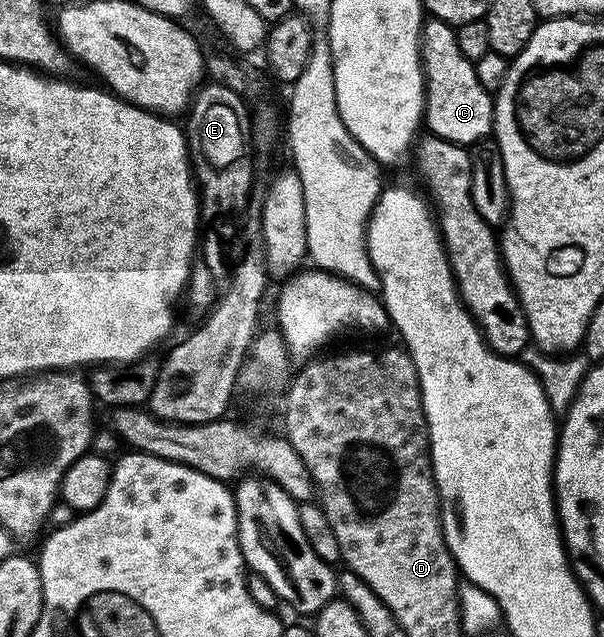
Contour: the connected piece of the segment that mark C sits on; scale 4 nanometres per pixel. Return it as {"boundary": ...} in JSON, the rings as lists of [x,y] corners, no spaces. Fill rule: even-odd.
{"boundary":[[[433,19],[425,22],[422,31],[422,70],[426,72],[425,124],[440,140],[465,147],[478,147],[495,136],[495,98],[482,86],[474,70],[475,62],[460,51],[453,25]]]}

